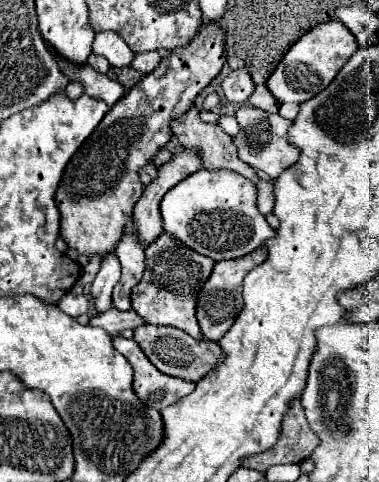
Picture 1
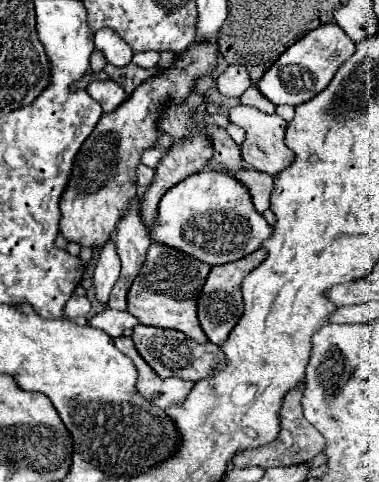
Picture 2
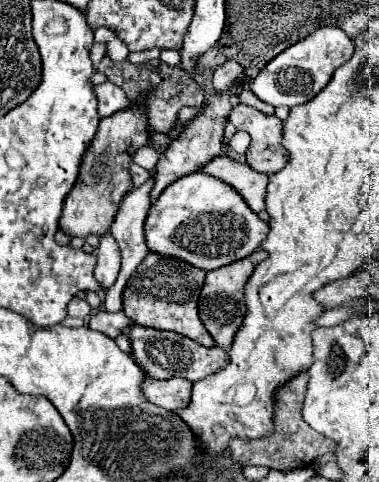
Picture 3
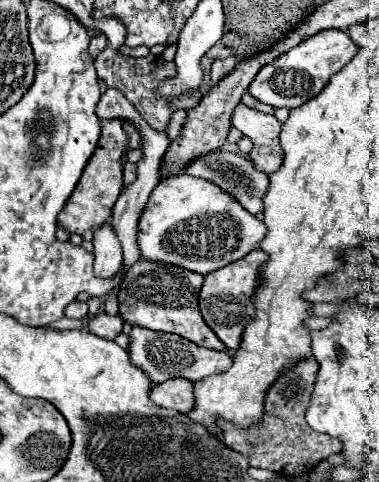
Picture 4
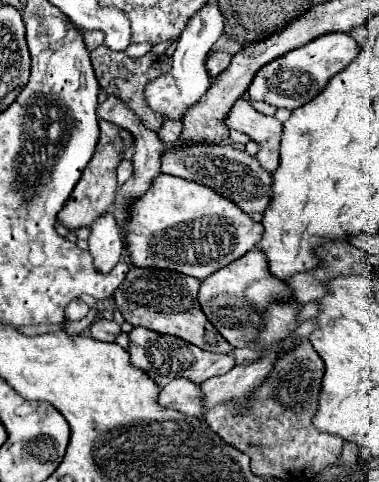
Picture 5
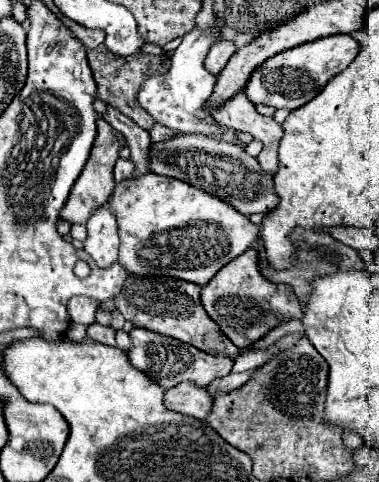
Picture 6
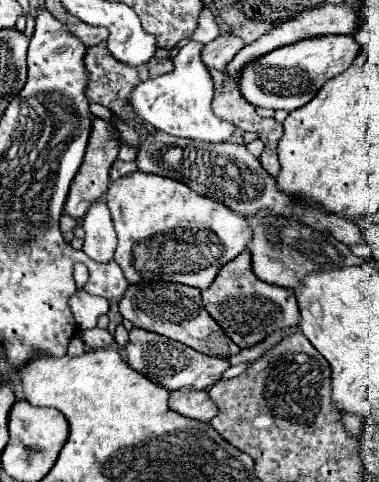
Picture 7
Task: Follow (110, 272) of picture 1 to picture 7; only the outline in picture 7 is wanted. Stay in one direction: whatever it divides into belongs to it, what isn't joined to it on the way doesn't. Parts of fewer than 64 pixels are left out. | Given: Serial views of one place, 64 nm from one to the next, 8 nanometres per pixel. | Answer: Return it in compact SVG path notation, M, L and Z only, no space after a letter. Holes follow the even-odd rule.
M98 200L90 210L88 216L82 220L86 230L84 238L84 252L96 262L110 262L116 250L116 232L112 226L112 216L104 200Z

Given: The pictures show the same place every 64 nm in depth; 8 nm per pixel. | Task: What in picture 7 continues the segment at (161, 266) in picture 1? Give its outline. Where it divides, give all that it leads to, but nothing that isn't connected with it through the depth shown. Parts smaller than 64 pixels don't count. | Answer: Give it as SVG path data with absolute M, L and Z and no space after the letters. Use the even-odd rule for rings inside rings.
M130 284L118 304L122 318L130 320L134 326L142 328L142 330L152 330L156 334L164 334L166 338L178 340L188 344L190 348L210 354L210 356L234 356L240 352L240 348L236 344L232 344L232 340L224 334L224 330L216 324L216 320L212 320L206 312L206 308L202 306L202 298L200 298L200 290L192 288L192 286L184 286L184 284L164 284L156 290L144 290L142 284Z

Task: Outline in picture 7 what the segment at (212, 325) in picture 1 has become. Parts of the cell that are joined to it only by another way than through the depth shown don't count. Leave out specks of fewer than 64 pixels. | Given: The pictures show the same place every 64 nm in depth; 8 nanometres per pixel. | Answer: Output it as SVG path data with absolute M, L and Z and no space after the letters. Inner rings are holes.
M244 250L232 262L228 262L218 272L216 280L206 290L202 290L202 302L208 314L240 348L254 346L262 342L268 334L280 328L296 326L300 322L300 310L294 290L274 286L256 278L256 274L252 272L252 254L248 250Z

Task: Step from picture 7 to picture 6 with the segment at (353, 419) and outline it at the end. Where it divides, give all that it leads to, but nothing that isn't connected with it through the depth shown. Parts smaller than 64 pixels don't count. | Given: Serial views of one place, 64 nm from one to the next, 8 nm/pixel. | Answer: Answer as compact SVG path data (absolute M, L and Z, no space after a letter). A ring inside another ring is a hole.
M345 430L342 435L344 445L347 447L348 450L350 450L352 453L359 448L363 441L361 437L356 434L355 432L350 432L348 430Z

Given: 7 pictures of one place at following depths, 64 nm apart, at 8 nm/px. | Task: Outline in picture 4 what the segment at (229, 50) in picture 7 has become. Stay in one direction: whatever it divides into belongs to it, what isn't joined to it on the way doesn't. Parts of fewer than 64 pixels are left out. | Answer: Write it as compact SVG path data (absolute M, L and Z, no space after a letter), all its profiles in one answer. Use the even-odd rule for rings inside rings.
M228 56L228 58L224 58L224 60L214 60L214 64L212 64L212 84L218 84L224 76L228 76L234 68L236 68L236 64L238 64L238 60L236 60L236 56Z

